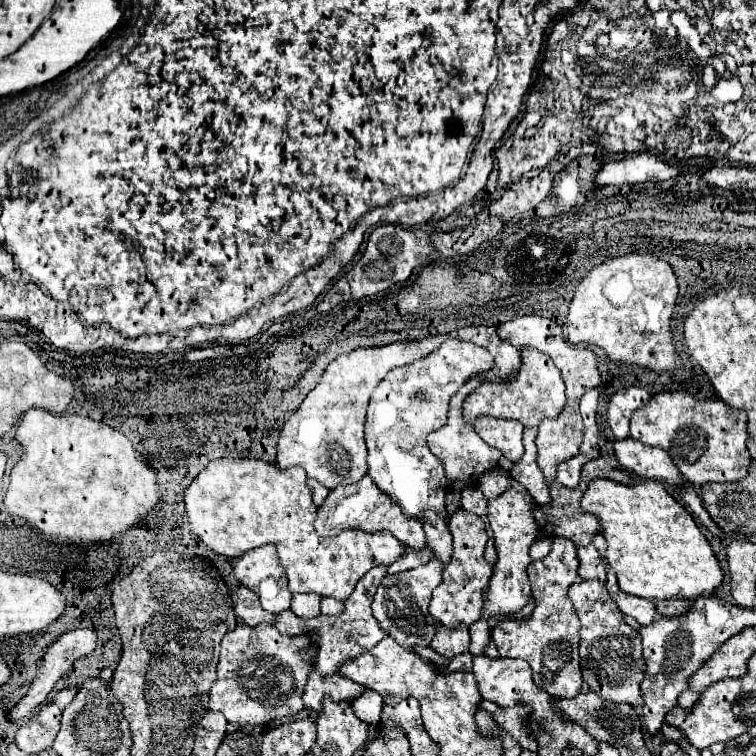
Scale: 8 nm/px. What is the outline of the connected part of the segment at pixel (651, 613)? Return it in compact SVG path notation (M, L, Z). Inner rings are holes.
M614 589L610 595L618 603L618 607L624 615L630 615L630 617L638 619L642 625L650 625L650 621L654 621L656 609L654 609L654 603L650 599L640 599L640 597L628 595L620 589Z

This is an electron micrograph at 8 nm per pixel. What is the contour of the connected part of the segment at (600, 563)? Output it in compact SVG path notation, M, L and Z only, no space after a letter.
M594 545L578 547L578 559L580 559L580 577L582 579L600 579L606 581L606 569L604 569L604 559L602 555L594 549Z

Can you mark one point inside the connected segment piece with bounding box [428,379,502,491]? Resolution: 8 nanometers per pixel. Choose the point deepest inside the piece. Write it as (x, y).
(465, 457)

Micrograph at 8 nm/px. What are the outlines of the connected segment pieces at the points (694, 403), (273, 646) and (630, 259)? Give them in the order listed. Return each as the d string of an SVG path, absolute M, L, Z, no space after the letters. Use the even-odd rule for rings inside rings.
M686 391L658 393L630 419L630 437L670 453L682 475L692 485L710 481L740 481L748 475L750 453L746 447L746 411L726 405L722 399L694 399Z
M238 623L234 631L228 631L222 639L218 679L208 693L210 711L220 711L230 723L238 725L266 725L278 719L296 715L304 709L302 691L314 663L302 657L304 649L312 649L316 643L310 635L288 637L274 625L260 623L250 627Z
M632 253L604 261L592 269L574 291L568 315L566 335L572 345L598 345L610 359L644 365L652 371L672 371L682 365L674 347L672 311L678 297L674 269L658 257ZM634 289L638 303L634 305Z

